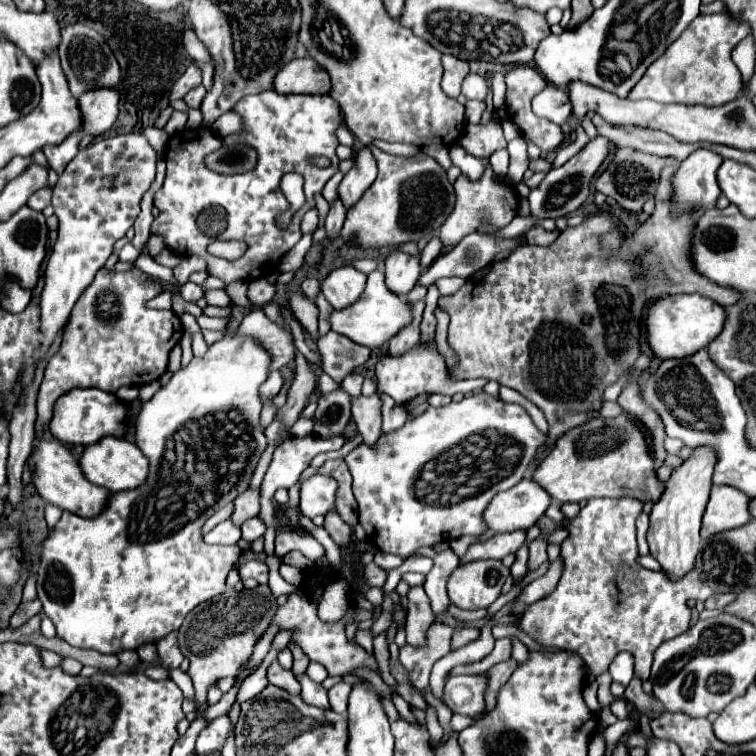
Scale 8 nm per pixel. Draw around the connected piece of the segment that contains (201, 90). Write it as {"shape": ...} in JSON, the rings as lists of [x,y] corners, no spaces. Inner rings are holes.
{"shape":[[[199,85],[199,87],[195,87],[195,89],[191,89],[185,97],[183,97],[183,101],[189,105],[189,107],[199,107],[201,105],[201,101],[203,101],[203,97],[205,97],[205,87],[203,85]]]}

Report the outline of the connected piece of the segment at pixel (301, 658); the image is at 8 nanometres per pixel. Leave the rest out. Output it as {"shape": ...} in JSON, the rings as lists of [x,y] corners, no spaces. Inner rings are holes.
{"shape":[[[290,642],[287,646],[293,654],[293,674],[295,676],[298,676],[305,673],[310,663],[309,658],[303,653],[303,651],[298,645],[295,645],[295,643]]]}

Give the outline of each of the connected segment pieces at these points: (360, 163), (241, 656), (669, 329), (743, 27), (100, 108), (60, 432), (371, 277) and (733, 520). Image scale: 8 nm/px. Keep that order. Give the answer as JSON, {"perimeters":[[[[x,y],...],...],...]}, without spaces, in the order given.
{"perimeters":[[[[361,147],[355,153],[355,163],[345,173],[341,185],[339,185],[339,197],[343,205],[349,209],[353,203],[357,203],[363,195],[363,191],[375,181],[377,177],[377,163],[373,159],[373,153],[369,147]]],[[[257,585],[255,589],[227,589],[223,595],[205,601],[193,609],[177,633],[177,643],[181,653],[191,661],[189,677],[195,687],[195,703],[207,703],[207,687],[221,677],[237,677],[243,663],[251,657],[255,643],[271,623],[277,611],[275,597],[267,585]]],[[[665,295],[651,303],[645,313],[647,345],[659,359],[687,357],[713,341],[725,323],[725,311],[715,301],[701,295]]],[[[727,11],[699,15],[677,41],[673,41],[667,51],[649,65],[641,81],[629,93],[629,99],[653,99],[657,103],[681,103],[681,105],[705,105],[717,107],[737,99],[743,89],[741,73],[731,59],[731,51],[751,35],[749,25],[739,19],[729,17]]],[[[101,87],[87,91],[79,97],[79,109],[83,113],[83,133],[101,135],[105,133],[117,119],[117,103],[119,91],[115,87]]],[[[73,389],[57,399],[53,409],[53,419],[49,421],[49,431],[55,439],[69,445],[91,445],[105,435],[121,437],[125,431],[123,419],[127,417],[127,407],[113,393],[101,389]]],[[[377,269],[377,271],[368,274],[365,291],[363,291],[361,299],[357,299],[357,303],[353,303],[353,307],[345,307],[341,311],[333,309],[329,313],[331,331],[341,333],[341,335],[349,337],[351,341],[355,341],[359,345],[365,345],[369,349],[381,347],[385,341],[389,341],[409,321],[411,321],[411,307],[405,301],[405,297],[393,295],[387,289],[383,269]]],[[[713,485],[711,499],[703,515],[701,537],[709,539],[711,535],[717,535],[721,531],[745,525],[751,519],[747,503],[749,497],[743,491],[737,491],[735,487]]]]}

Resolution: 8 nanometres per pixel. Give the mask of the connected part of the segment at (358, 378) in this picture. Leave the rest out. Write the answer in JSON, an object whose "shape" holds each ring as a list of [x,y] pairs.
{"shape":[[[349,373],[345,377],[345,381],[341,383],[341,387],[351,393],[353,397],[359,397],[361,395],[361,383],[363,383],[363,375],[361,373]]]}

